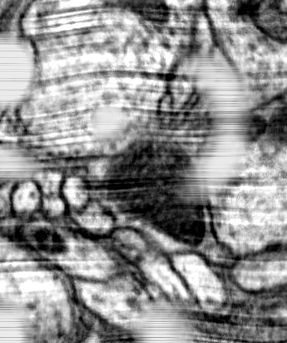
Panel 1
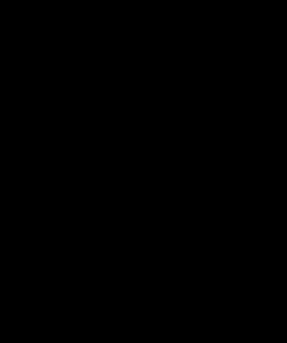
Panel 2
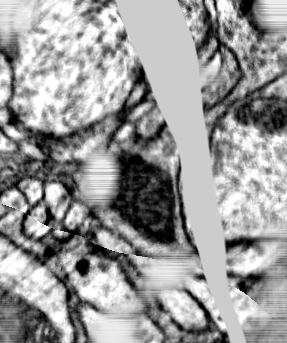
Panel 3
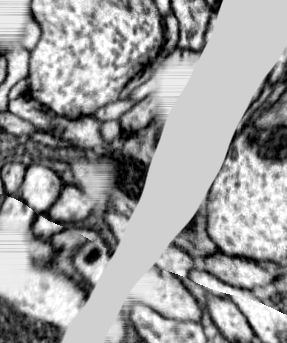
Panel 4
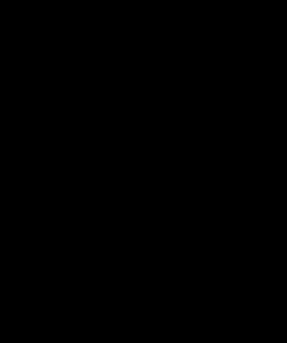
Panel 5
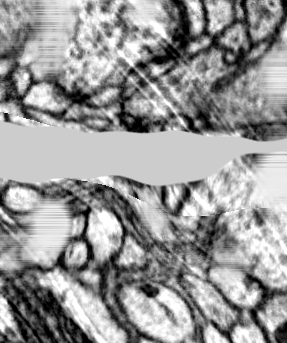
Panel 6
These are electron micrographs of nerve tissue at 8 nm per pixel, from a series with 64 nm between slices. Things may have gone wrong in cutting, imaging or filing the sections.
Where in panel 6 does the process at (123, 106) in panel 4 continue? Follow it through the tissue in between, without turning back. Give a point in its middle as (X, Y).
(111, 95)

